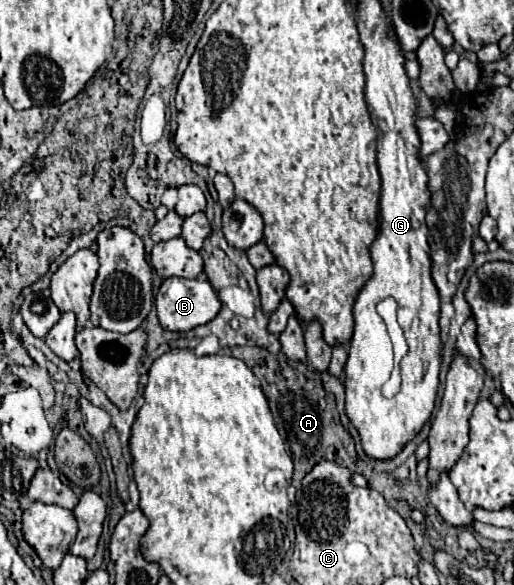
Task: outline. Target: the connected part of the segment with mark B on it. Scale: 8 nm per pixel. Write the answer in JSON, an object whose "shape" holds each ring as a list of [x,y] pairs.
{"shape":[[[166,278],[156,296],[156,310],[158,310],[158,318],[164,330],[176,330],[176,332],[192,330],[216,318],[220,308],[222,308],[222,302],[218,298],[218,292],[206,278],[194,278],[194,280]]]}

